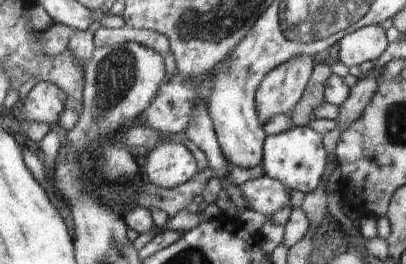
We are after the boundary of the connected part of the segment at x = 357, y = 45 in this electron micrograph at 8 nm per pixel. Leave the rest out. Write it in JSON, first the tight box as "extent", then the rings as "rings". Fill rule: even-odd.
{"extent":[339,25,387,67],"rings":[[[370,25],[349,31],[339,42],[339,61],[347,67],[360,66],[365,61],[377,61],[387,50],[386,30]]]}

